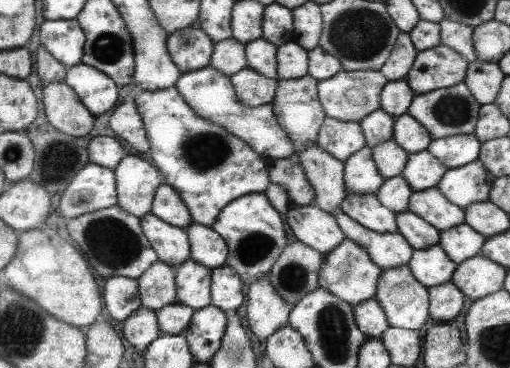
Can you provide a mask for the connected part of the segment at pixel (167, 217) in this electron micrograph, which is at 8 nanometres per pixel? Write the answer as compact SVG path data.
M166 184L156 188L150 214L166 224L180 228L186 228L191 223L187 207L177 196L177 193Z

